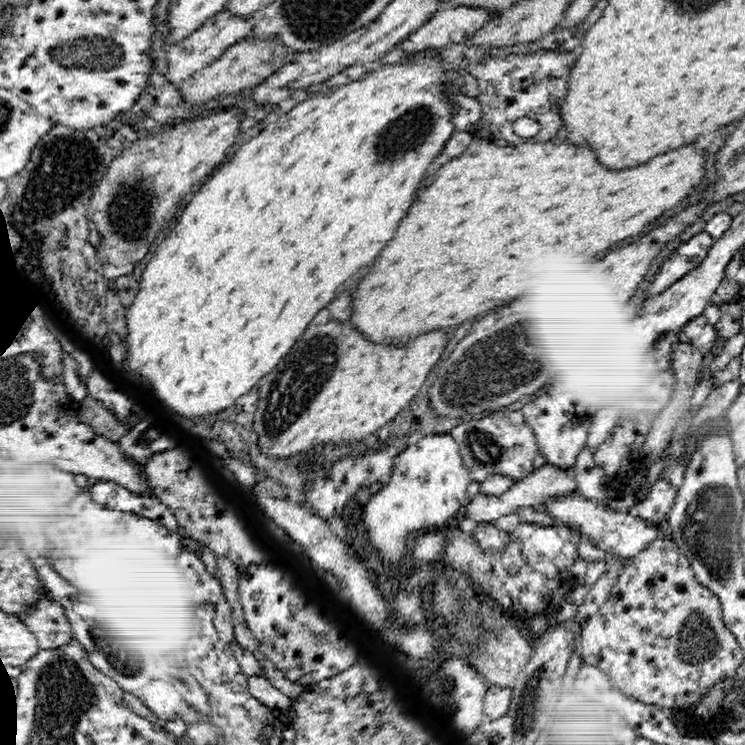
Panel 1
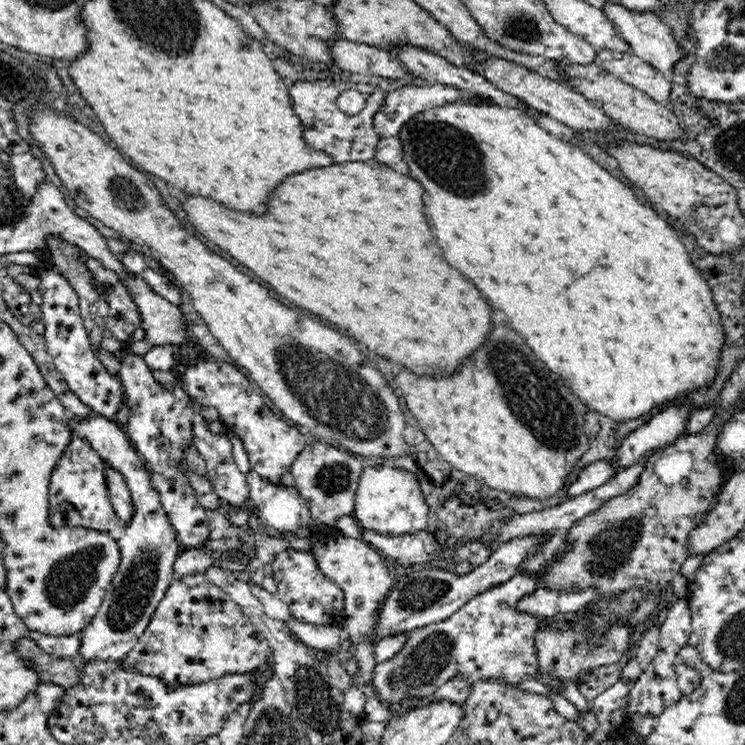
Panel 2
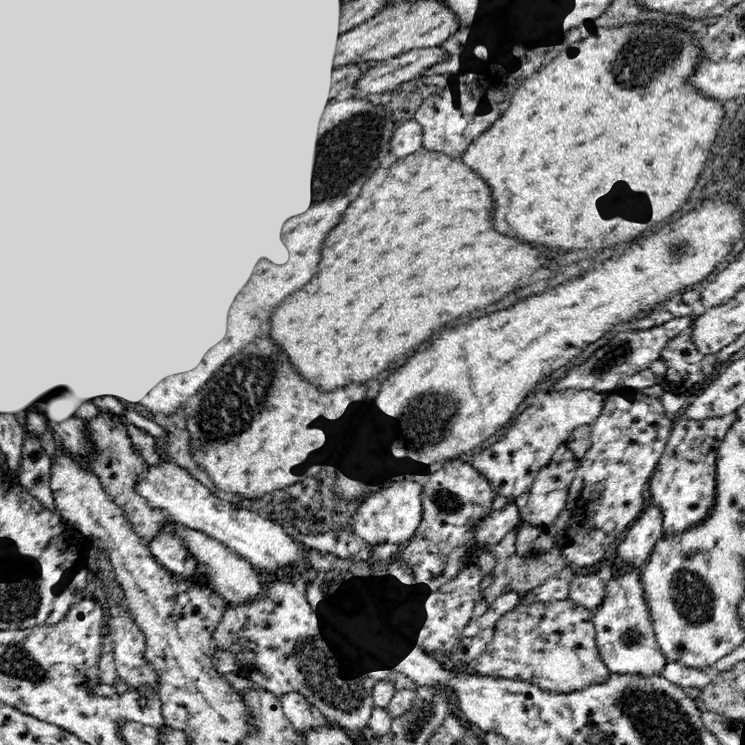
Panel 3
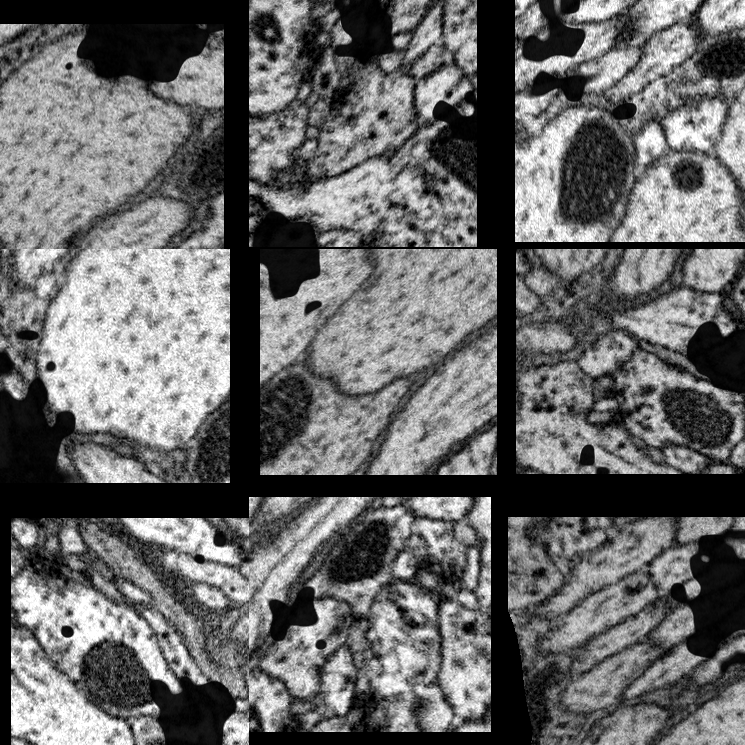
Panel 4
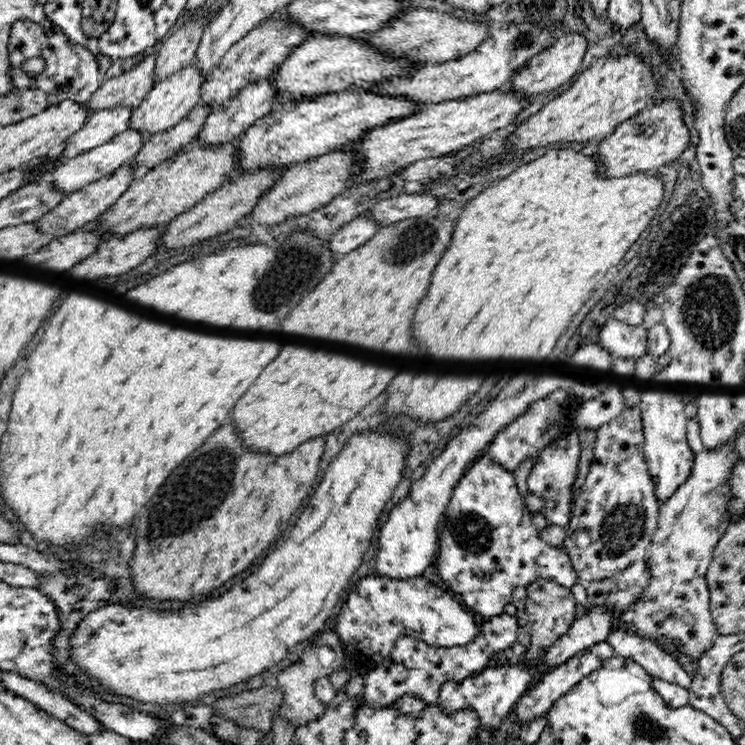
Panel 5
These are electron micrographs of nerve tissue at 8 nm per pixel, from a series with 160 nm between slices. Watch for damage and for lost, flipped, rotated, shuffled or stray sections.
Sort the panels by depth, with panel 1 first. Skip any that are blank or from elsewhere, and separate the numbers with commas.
1, 2, 3, 4, 5

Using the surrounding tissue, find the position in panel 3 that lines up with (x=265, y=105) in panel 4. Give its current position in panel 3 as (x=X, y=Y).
(x=443, y=587)

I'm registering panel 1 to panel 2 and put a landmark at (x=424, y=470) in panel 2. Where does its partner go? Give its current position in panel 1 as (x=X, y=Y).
(x=399, y=450)

